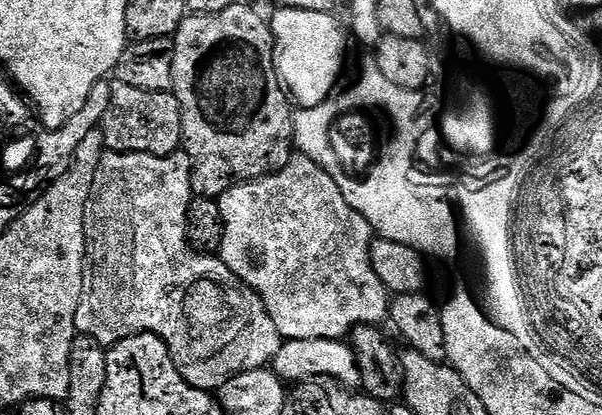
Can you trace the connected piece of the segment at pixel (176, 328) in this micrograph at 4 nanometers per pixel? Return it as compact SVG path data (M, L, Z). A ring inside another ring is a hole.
M176 152L165 156L152 154L117 154L104 153L101 164L97 168L97 176L93 180L93 188L89 192L89 200L85 208L85 244L87 245L87 269L83 276L83 299L77 304L77 320L75 329L79 334L97 340L100 346L110 348L121 340L138 334L156 334L163 338L173 356L173 364L181 372L181 376L193 388L218 392L233 376L241 376L241 372L253 372L270 367L274 363L277 352L283 346L285 339L277 332L277 324L265 308L265 304L253 288L246 286L229 268L223 266L223 261L217 256L211 258L207 254L198 254L194 250L192 239L187 237L187 209L191 203L193 191L191 188L191 157L186 152Z

